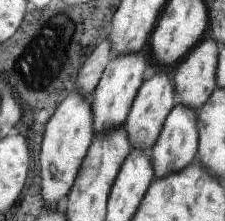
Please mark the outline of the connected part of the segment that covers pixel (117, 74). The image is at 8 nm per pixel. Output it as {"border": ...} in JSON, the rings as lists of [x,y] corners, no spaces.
{"border":[[[147,48],[137,53],[125,53],[125,55],[112,55],[105,70],[90,96],[91,113],[93,113],[93,134],[103,133],[109,129],[115,129],[123,125],[129,113],[131,103],[136,92],[143,84],[143,72],[148,60]]]}

